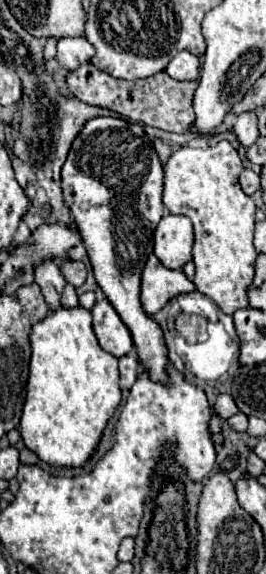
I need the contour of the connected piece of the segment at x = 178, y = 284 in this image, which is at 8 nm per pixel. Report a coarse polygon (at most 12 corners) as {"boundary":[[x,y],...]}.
{"boundary":[[149,255],[141,275],[147,315],[193,289],[183,271]]}

